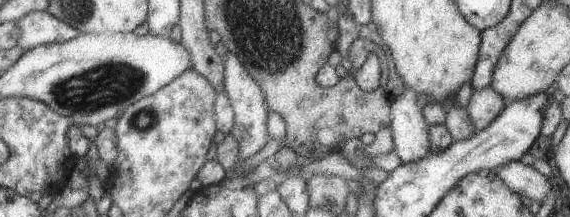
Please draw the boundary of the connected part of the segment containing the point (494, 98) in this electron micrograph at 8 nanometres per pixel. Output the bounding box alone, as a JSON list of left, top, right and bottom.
[464,88,504,130]

